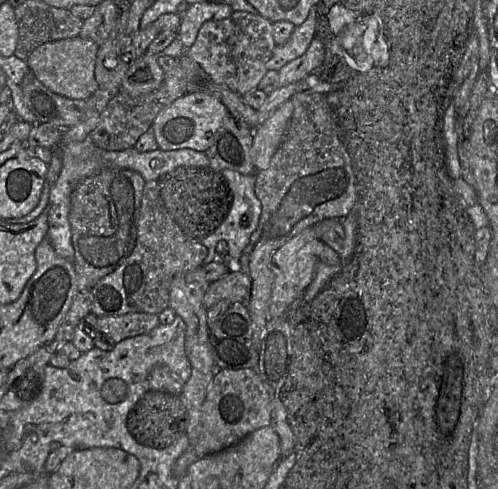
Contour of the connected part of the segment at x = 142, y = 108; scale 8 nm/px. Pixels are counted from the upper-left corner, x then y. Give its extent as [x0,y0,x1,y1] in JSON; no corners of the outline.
[90,54,187,151]

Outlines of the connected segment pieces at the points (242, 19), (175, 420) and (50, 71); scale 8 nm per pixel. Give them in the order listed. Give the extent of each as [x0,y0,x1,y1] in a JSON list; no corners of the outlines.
[[185,11,275,95],[128,390,187,449],[26,36,99,100]]

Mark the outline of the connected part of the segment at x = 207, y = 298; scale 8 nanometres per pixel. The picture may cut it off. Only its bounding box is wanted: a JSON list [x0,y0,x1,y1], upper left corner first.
[204,267,251,309]

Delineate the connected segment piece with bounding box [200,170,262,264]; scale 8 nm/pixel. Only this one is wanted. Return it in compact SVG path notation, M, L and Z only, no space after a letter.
M224 170L224 175L233 187L233 202L226 225L214 230L201 243L208 250L204 264L213 261L223 261L216 251L216 245L220 240L225 240L231 245L231 254L236 255L247 246L247 236L259 222L261 215L261 202L255 194L256 175L244 175L233 170Z

